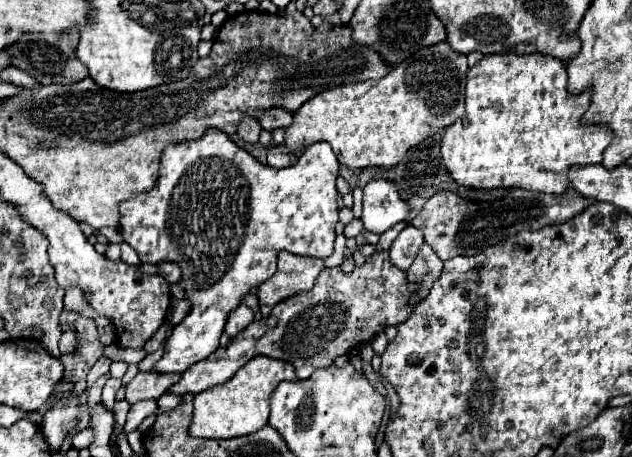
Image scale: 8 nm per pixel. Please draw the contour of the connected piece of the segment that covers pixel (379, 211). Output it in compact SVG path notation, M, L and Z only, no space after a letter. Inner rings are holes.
M373 179L363 189L363 225L371 233L385 233L409 215L407 203L399 197L393 183Z

